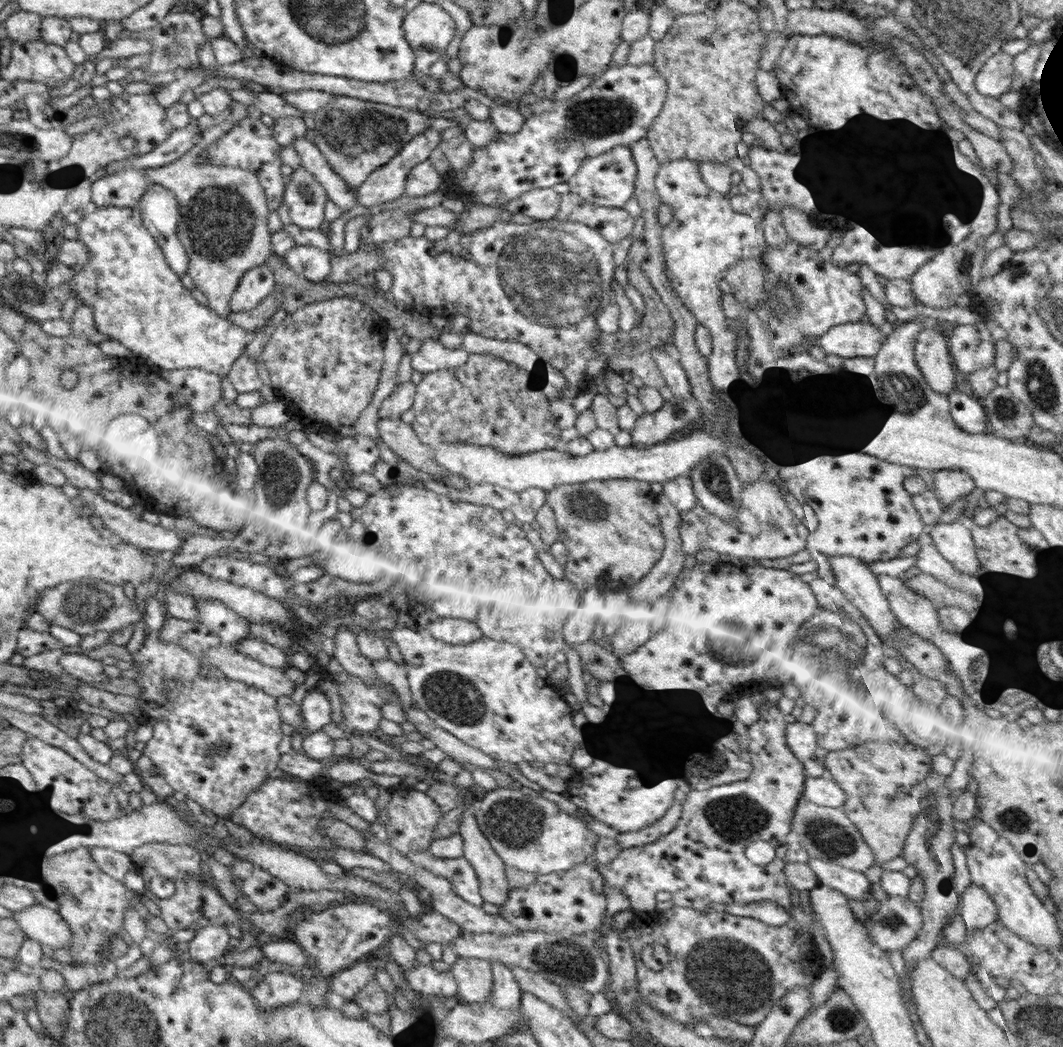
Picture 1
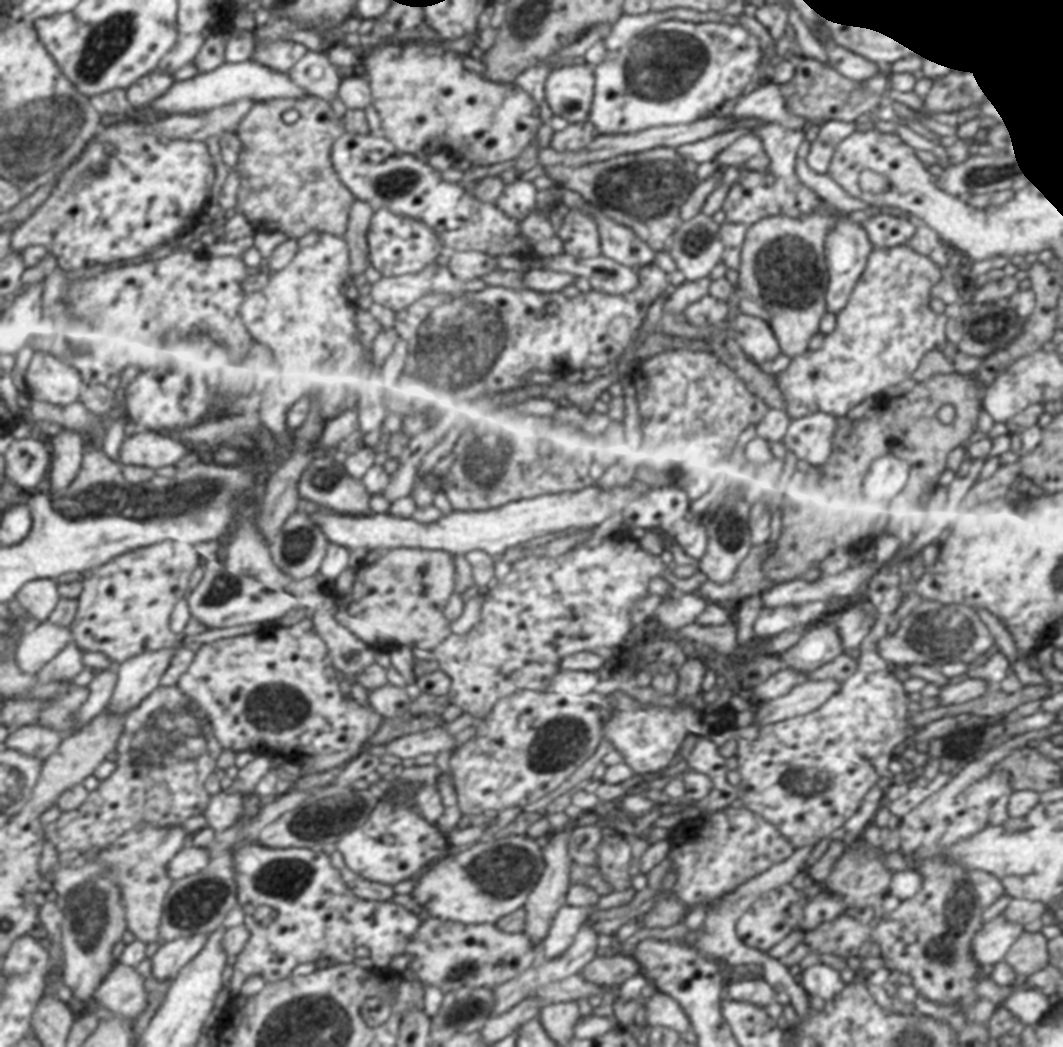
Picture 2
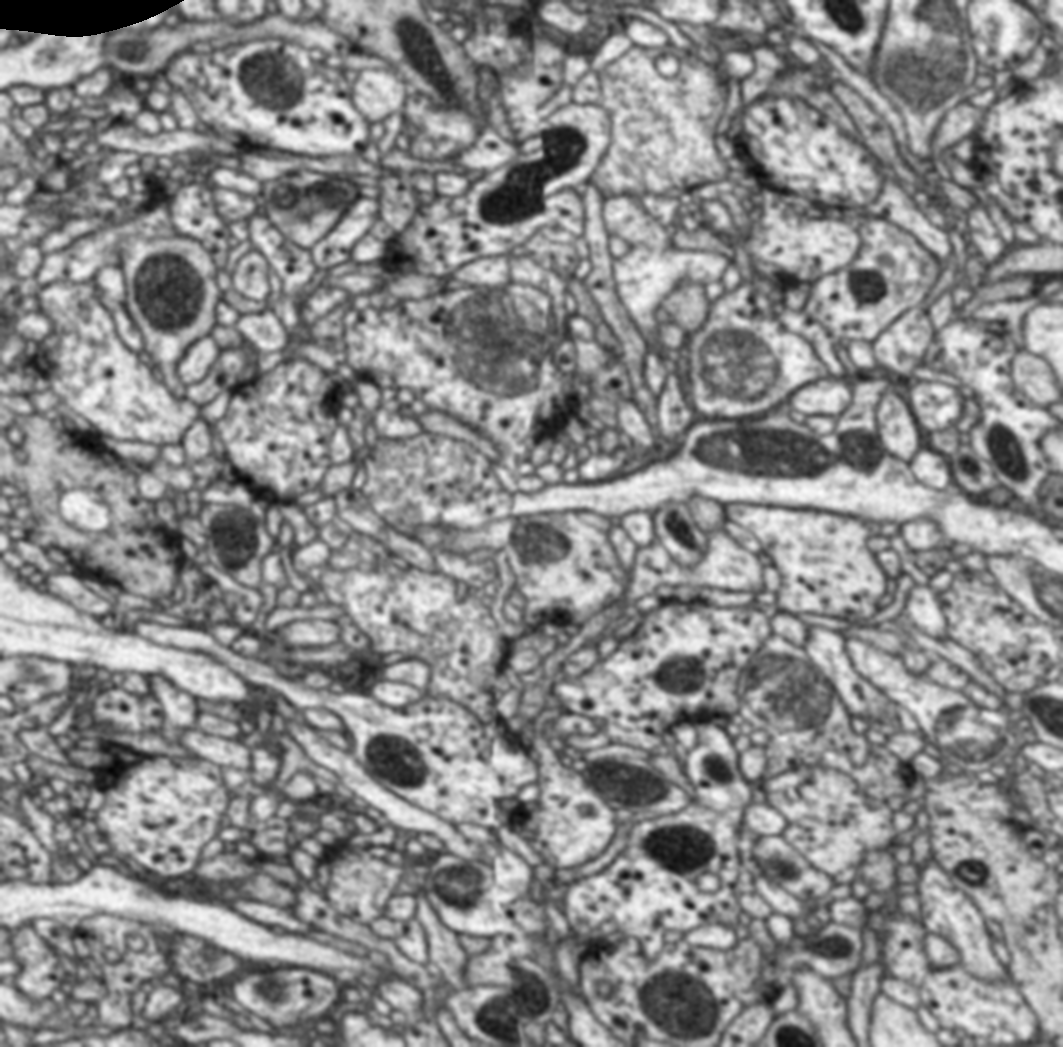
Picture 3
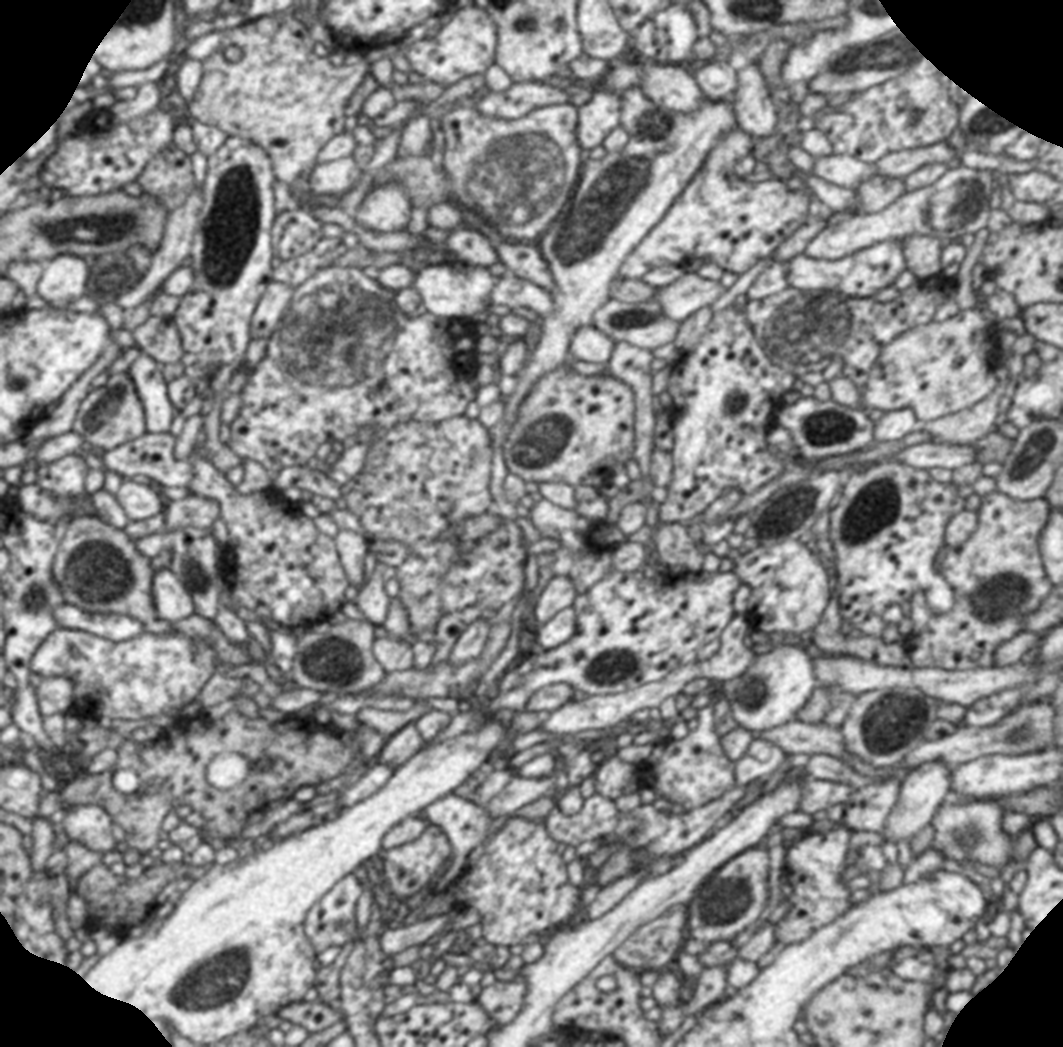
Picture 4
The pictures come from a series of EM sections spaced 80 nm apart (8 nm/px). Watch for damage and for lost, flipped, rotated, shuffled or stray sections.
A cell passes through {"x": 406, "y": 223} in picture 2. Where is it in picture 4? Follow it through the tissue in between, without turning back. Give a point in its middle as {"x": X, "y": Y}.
{"x": 296, "y": 231}

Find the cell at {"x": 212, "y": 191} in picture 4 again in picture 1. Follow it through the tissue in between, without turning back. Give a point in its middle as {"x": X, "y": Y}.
{"x": 618, "y": 109}

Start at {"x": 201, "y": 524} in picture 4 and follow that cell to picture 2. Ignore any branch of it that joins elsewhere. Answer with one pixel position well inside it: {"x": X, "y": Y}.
{"x": 708, "y": 312}

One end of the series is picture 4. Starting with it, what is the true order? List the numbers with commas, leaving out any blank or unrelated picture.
4, 3, 1, 2

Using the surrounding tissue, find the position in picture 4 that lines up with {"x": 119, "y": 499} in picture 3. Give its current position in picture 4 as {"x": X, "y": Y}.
{"x": 238, "y": 737}

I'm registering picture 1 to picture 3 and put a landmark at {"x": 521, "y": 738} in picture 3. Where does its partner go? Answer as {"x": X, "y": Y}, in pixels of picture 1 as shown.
{"x": 577, "y": 706}

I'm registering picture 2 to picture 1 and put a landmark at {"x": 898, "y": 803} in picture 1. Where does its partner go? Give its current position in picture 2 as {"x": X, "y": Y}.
{"x": 122, "y": 874}

